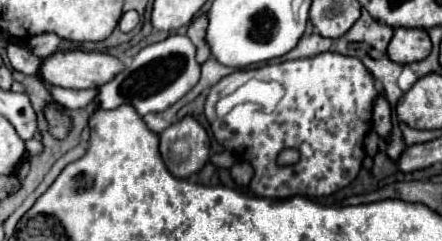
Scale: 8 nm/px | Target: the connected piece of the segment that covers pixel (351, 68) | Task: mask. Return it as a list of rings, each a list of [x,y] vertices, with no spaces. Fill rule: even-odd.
[[[319,53],[307,59],[235,71],[223,77],[207,95],[205,117],[215,139],[233,151],[237,159],[253,165],[255,175],[249,183],[253,195],[271,199],[295,195],[327,197],[355,181],[365,159],[363,139],[371,131],[377,97],[375,77],[357,57]],[[279,83],[285,85],[285,95]],[[283,147],[299,151],[295,165],[277,165],[277,155]]]

